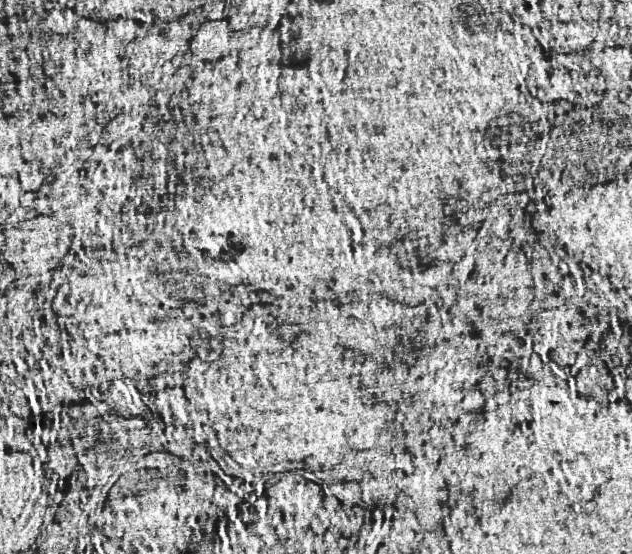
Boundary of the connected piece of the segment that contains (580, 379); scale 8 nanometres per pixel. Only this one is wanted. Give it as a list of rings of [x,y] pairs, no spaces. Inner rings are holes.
[[[582,348],[576,354],[576,360],[570,366],[570,372],[574,378],[576,392],[582,396],[594,396],[594,394],[608,390],[606,388],[610,384],[608,368],[604,366],[604,362],[598,356],[588,352],[586,348]]]

